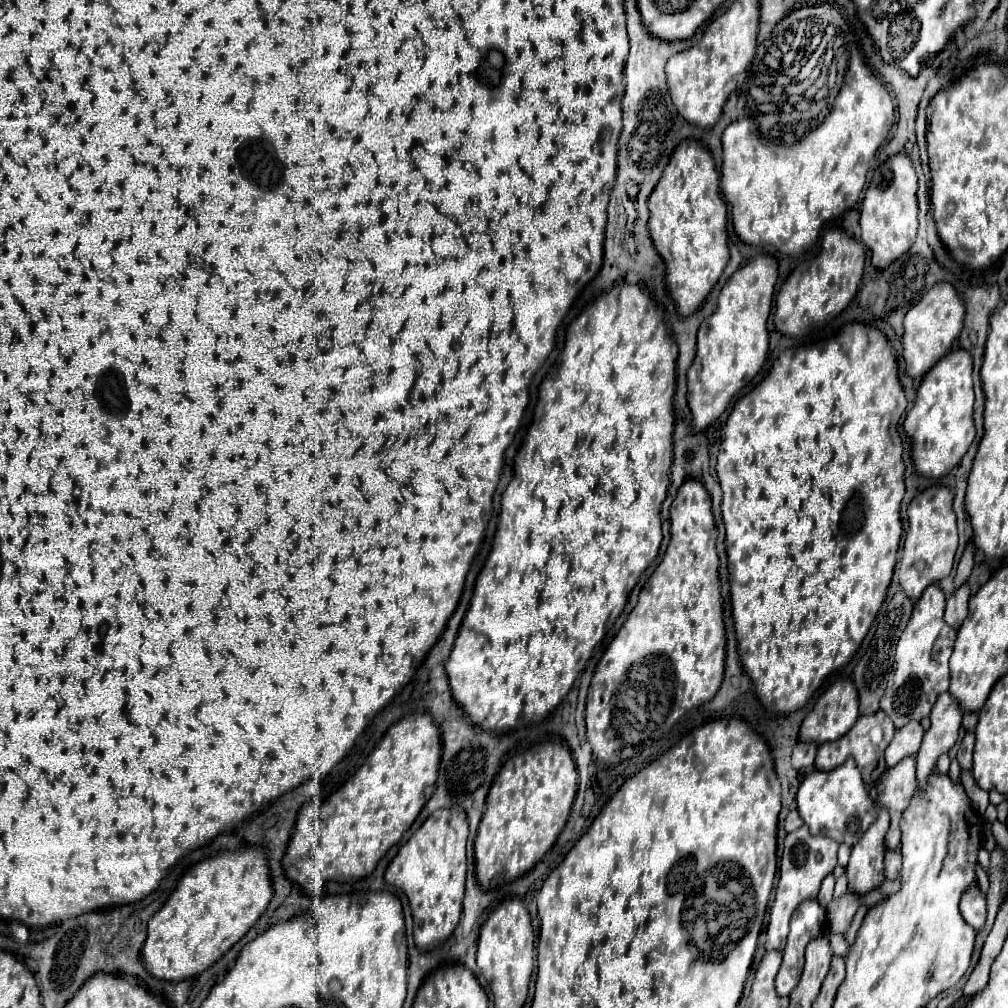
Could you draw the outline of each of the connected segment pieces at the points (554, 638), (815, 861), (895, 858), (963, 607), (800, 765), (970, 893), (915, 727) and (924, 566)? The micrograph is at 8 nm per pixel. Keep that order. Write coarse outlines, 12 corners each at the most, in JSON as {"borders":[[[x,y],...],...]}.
{"borders":[[[566,334],[446,670],[542,722],[658,556],[678,346]],[[808,826],[784,840],[766,950],[782,952],[790,916],[836,868],[838,844]],[[886,852],[886,878],[896,880],[902,864],[898,852]],[[968,584],[946,604],[946,624],[960,628],[968,616]],[[798,742],[792,766],[798,772],[814,768],[816,746]],[[980,886],[960,900],[964,920],[980,930],[986,922],[986,896]],[[908,722],[896,730],[886,748],[886,766],[896,766],[904,756],[914,758],[924,728]],[[920,492],[908,506],[898,578],[918,600],[946,578],[958,548],[954,494]]]}

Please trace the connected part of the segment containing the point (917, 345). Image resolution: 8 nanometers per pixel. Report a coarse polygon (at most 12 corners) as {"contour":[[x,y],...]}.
{"contour":[[948,282],[904,316],[902,358],[922,378],[958,338],[964,302]]}

